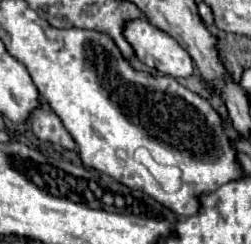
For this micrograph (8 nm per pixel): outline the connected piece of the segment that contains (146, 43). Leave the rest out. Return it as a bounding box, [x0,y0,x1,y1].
[123,17,195,77]

